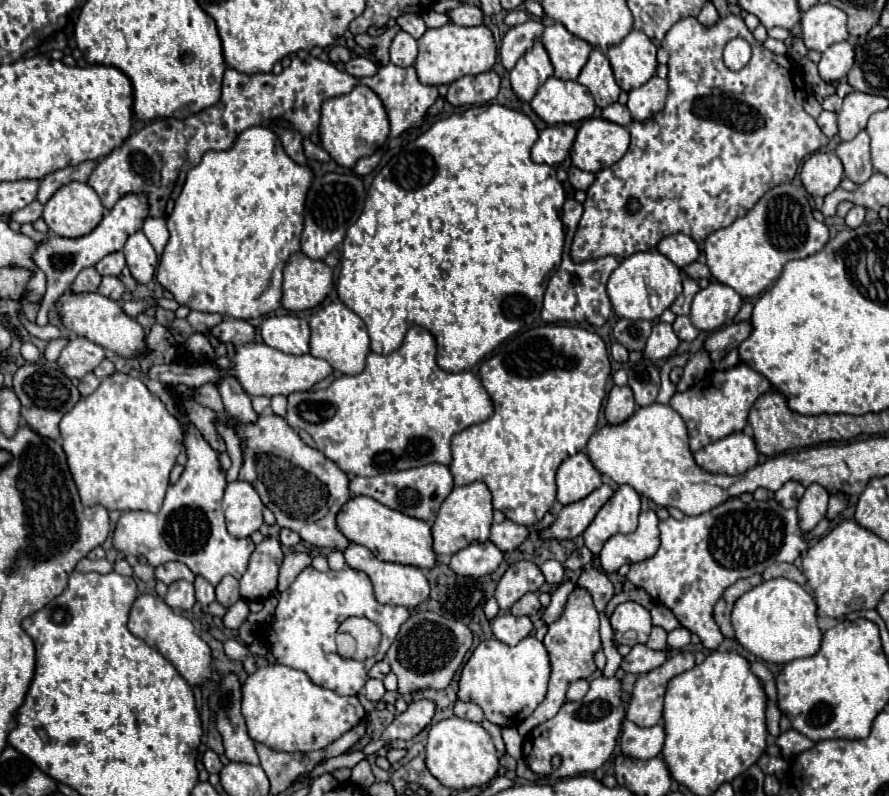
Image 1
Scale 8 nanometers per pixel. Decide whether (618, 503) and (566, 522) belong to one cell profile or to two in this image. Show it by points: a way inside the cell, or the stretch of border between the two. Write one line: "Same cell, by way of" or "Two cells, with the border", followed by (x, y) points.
Two cells, with the border (582, 536), (595, 519), (597, 512), (614, 494), (615, 486)

